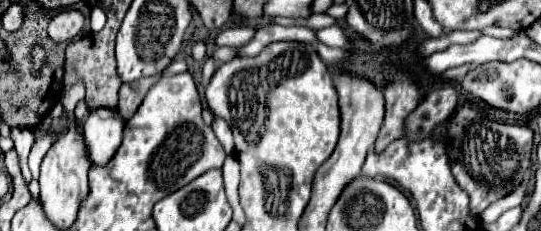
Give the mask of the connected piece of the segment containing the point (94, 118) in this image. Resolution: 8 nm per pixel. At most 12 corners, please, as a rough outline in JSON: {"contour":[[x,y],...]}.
{"contour":[[98,108],[82,136],[92,166],[110,162],[122,142],[124,120]]}

